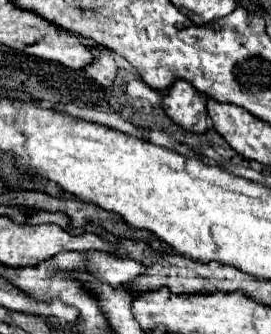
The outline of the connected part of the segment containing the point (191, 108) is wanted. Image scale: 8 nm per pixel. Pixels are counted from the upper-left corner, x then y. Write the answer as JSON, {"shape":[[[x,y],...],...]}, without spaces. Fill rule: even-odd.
{"shape":[[[176,81],[164,97],[166,115],[190,133],[206,133],[206,97],[198,93],[188,81]]]}

